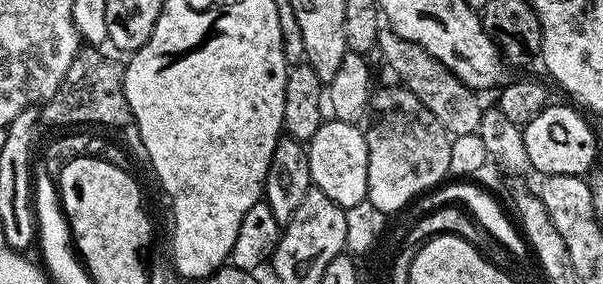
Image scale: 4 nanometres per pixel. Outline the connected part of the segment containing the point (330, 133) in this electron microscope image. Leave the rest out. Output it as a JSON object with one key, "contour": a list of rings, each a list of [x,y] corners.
{"contour":[[[324,120],[323,125],[311,136],[307,145],[307,158],[311,172],[311,184],[320,189],[333,203],[343,209],[363,205],[367,201],[369,183],[369,159],[364,130],[350,121]]]}

